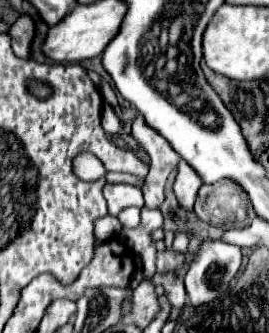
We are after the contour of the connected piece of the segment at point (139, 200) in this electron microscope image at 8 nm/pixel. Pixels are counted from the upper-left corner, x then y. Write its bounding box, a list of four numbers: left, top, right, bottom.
[105,183,144,217]

